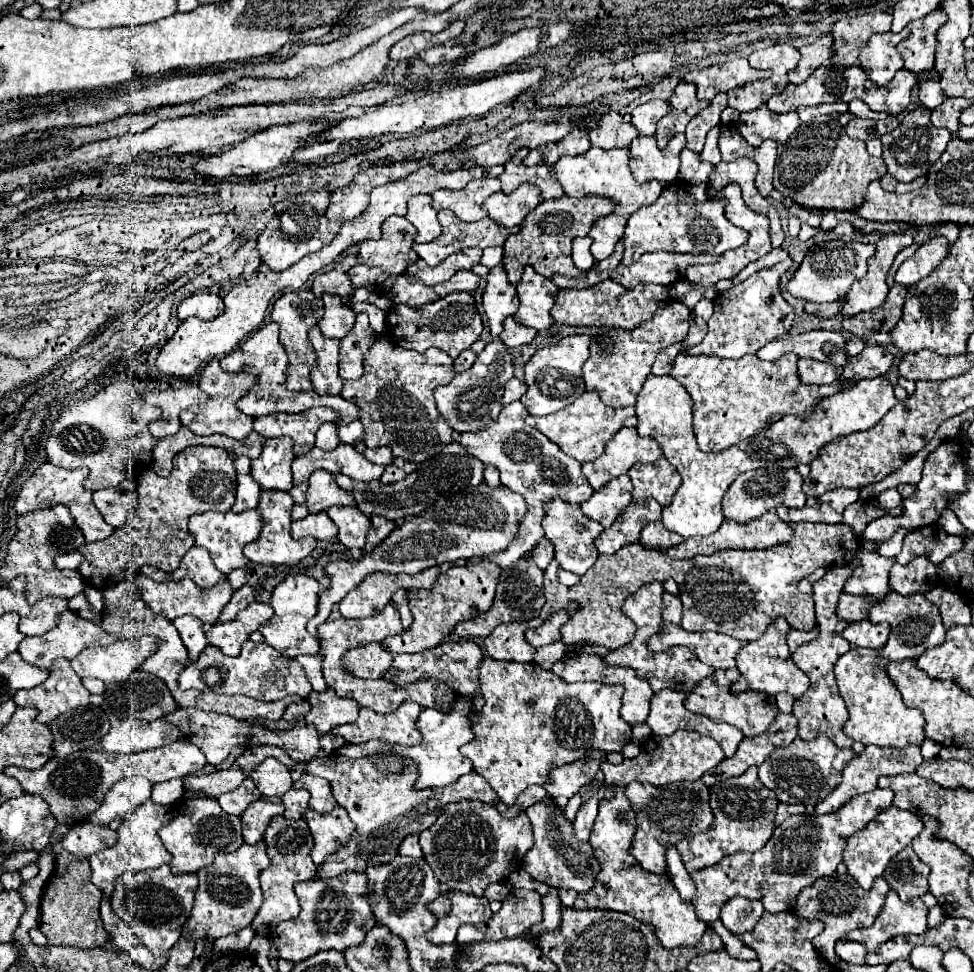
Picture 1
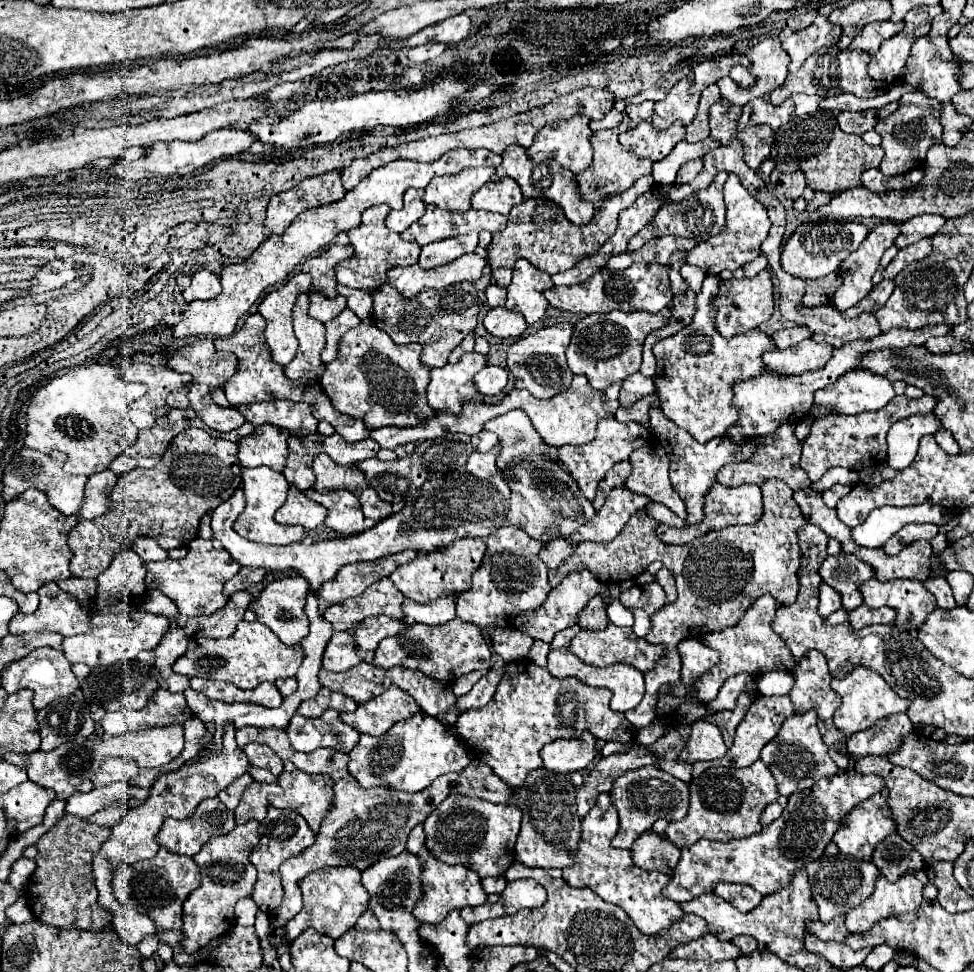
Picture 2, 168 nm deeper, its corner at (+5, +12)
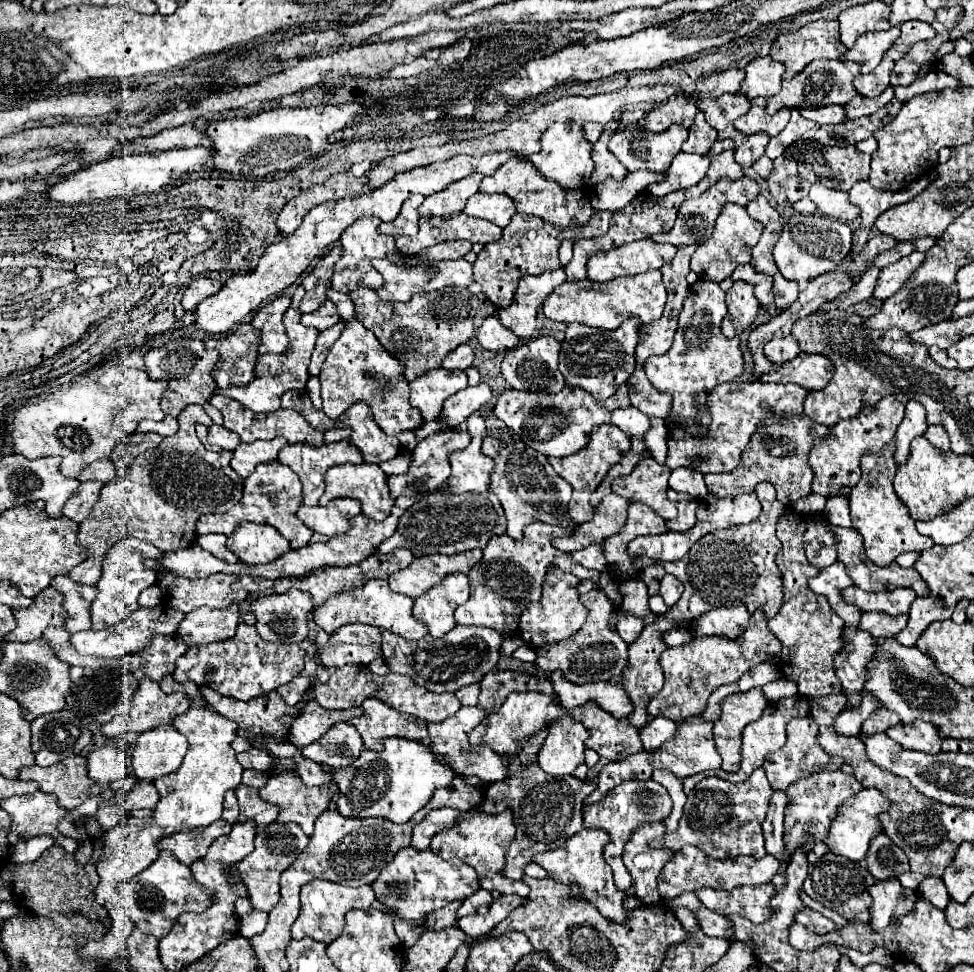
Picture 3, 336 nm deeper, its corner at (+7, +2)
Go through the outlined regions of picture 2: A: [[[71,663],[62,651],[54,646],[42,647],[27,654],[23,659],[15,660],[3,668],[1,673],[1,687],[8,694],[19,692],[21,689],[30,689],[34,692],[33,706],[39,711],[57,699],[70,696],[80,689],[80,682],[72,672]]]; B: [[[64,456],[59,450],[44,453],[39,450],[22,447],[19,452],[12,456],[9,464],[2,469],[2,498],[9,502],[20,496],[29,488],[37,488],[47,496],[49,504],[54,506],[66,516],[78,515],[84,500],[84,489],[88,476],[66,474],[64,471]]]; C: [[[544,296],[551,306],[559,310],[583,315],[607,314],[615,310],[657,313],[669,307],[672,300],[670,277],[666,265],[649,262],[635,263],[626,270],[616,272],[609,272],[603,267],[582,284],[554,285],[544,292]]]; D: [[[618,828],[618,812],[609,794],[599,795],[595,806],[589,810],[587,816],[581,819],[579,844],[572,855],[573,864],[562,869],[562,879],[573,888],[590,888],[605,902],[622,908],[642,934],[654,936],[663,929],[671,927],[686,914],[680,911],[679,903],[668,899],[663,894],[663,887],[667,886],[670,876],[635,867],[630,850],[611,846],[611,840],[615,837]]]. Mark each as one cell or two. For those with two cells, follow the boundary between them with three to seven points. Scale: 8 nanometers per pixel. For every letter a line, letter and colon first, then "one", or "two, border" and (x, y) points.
A: one
B: one
C: one
D: one

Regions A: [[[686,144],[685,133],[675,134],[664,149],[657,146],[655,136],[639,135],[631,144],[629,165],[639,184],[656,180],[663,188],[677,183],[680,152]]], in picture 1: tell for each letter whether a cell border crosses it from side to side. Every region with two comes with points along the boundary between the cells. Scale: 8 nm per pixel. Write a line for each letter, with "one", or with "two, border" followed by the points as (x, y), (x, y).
A: one

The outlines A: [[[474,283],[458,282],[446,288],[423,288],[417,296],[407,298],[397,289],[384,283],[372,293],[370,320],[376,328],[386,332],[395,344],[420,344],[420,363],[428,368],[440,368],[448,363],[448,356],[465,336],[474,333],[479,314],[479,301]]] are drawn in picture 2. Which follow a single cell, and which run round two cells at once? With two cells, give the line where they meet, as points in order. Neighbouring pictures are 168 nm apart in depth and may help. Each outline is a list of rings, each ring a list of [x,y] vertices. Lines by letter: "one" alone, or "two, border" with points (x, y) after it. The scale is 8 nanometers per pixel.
A: one

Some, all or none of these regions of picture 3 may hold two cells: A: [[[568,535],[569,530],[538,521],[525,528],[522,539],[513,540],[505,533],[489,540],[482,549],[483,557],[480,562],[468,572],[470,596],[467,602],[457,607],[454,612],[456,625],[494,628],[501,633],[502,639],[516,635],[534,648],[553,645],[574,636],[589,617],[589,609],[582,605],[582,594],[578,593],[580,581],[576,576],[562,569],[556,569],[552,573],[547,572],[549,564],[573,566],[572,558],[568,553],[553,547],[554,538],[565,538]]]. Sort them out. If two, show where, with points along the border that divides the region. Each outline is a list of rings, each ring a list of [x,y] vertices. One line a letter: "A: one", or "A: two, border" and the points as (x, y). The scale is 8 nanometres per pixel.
A: two, border (547, 572), (542, 583), (540, 598), (537, 601), (529, 602), (519, 615), (516, 634)

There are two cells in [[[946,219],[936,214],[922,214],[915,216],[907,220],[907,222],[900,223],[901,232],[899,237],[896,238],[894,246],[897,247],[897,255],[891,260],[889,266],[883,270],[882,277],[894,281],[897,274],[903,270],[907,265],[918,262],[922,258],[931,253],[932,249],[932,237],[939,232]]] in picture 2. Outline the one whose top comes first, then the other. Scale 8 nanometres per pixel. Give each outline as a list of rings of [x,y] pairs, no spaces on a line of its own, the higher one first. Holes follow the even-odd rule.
[[[922,214],[900,223],[901,232],[896,238],[894,246],[897,249],[904,248],[922,238],[930,238],[935,236],[937,232],[945,224],[946,219],[936,214]]]
[[[932,237],[922,238],[914,244],[898,249],[895,258],[893,258],[889,266],[883,270],[882,277],[894,281],[897,274],[899,274],[903,268],[928,256],[929,253],[931,253],[931,249]]]

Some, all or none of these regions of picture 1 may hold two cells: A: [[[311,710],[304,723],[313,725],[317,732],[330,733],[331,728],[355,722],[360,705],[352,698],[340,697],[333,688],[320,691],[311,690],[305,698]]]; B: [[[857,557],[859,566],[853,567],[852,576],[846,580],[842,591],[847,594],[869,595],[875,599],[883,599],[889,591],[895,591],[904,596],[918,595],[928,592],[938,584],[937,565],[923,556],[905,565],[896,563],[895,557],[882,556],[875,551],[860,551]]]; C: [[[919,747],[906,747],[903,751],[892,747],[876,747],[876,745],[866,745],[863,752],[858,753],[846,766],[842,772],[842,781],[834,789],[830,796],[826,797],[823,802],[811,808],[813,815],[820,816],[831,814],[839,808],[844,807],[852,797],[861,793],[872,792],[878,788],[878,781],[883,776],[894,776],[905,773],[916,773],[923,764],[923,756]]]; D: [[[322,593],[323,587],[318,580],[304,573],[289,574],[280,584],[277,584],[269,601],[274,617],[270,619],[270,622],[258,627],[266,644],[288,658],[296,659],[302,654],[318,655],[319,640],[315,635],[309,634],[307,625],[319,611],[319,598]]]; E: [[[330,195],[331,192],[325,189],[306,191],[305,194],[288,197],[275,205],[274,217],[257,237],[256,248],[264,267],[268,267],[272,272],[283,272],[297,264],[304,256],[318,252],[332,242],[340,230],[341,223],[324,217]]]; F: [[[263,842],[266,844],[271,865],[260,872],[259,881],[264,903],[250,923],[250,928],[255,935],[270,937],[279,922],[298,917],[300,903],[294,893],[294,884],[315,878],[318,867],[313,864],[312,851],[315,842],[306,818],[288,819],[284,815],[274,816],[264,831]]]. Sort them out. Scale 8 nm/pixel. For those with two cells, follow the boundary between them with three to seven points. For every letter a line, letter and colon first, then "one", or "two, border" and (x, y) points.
A: one
B: two, border (895, 562), (888, 572), (888, 585), (891, 590)
C: one
D: one
E: one
F: one

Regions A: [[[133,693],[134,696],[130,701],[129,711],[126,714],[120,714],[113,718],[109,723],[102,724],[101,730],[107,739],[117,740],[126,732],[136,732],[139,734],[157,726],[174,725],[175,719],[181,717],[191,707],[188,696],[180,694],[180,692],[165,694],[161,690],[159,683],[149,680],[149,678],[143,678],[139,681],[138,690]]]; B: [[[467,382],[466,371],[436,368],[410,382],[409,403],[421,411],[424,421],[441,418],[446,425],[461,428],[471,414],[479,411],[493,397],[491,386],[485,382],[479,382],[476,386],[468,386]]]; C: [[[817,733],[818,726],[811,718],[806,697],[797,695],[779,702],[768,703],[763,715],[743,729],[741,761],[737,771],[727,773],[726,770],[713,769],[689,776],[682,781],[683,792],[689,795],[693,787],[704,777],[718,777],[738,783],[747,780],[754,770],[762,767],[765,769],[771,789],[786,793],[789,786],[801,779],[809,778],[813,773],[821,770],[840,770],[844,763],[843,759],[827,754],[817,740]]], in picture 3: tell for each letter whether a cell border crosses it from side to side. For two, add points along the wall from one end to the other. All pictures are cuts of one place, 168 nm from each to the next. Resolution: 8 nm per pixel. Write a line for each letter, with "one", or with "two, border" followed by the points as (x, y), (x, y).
A: one
B: two, border (467, 385), (453, 393), (443, 403), (439, 414), (440, 417)
C: two, border (809, 715), (795, 716), (787, 723), (784, 744), (772, 751), (763, 760), (762, 766)

